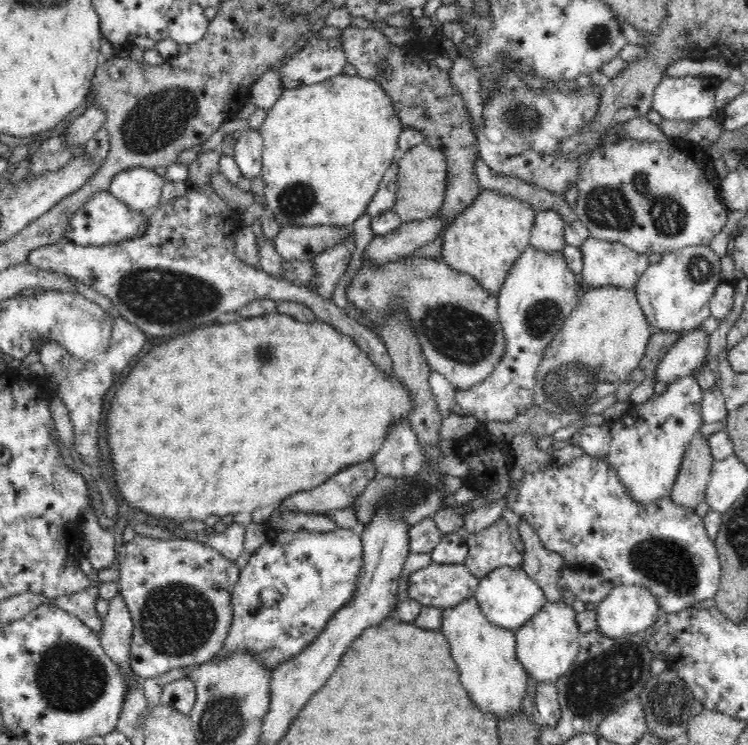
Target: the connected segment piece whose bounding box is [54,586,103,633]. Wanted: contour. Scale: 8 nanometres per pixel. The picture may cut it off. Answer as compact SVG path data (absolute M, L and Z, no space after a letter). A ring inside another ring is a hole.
M90 587L72 596L58 596L54 604L60 609L76 616L85 626L100 632L103 620L99 618L95 608L95 601L99 597L99 587Z

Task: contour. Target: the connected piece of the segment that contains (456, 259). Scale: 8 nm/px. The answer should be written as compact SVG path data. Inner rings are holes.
M483 190L443 232L441 260L450 269L475 278L489 294L497 295L515 260L529 246L535 216L533 207L527 202L500 194L497 190Z

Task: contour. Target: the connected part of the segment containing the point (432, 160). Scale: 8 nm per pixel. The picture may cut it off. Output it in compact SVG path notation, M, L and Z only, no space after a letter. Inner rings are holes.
M424 142L399 154L398 161L397 196L393 209L399 214L401 222L407 223L436 215L442 208L448 180L448 163L444 152Z

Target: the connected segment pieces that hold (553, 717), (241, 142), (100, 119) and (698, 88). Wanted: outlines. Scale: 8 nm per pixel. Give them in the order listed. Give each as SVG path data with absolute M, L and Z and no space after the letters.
M540 682L533 699L533 720L542 728L553 729L561 718L558 691L555 684Z
M243 130L234 148L238 168L246 178L261 175L264 140L259 130Z
M88 107L83 114L70 122L64 133L64 137L67 138L65 142L69 146L82 146L85 148L94 134L105 128L105 122L106 113L104 113L104 109Z
M664 76L657 84L654 92L651 108L656 110L666 120L678 120L689 122L691 119L702 119L717 115L715 106L715 94L722 79L708 76Z

